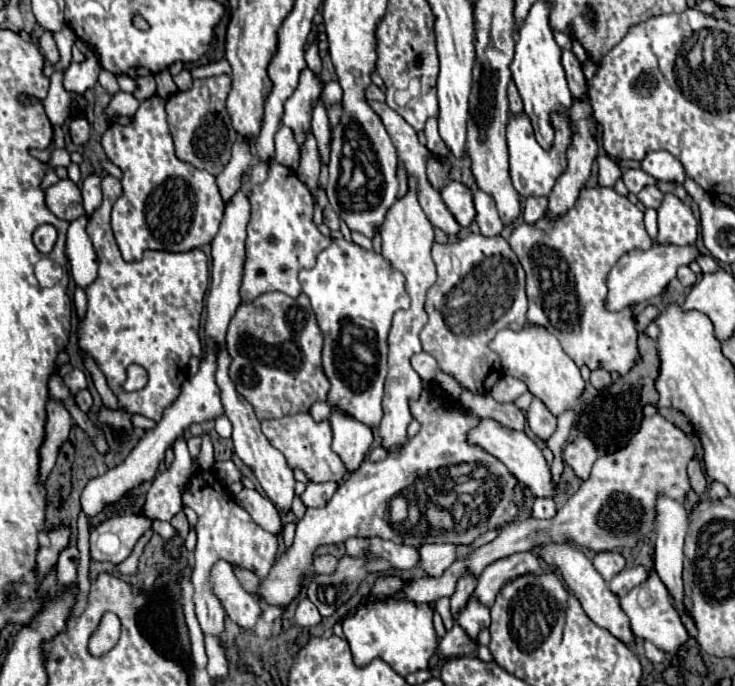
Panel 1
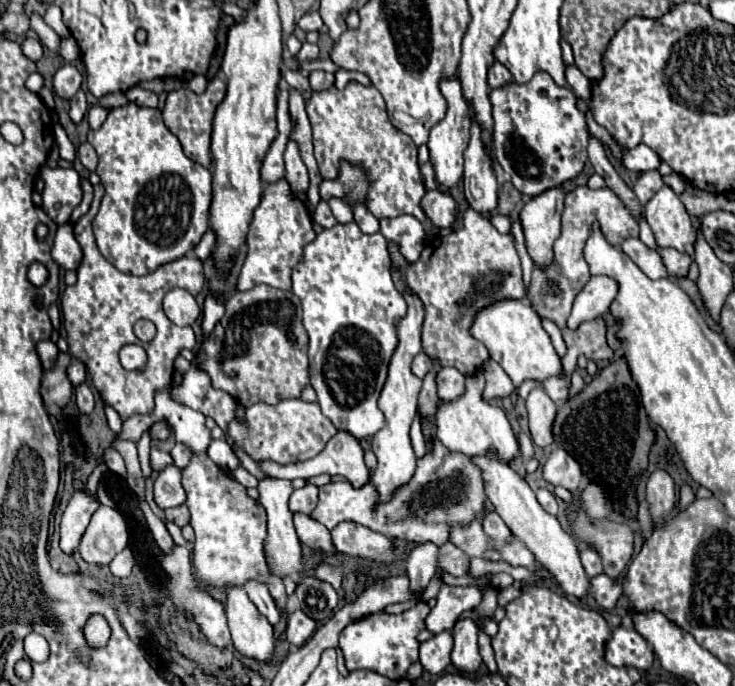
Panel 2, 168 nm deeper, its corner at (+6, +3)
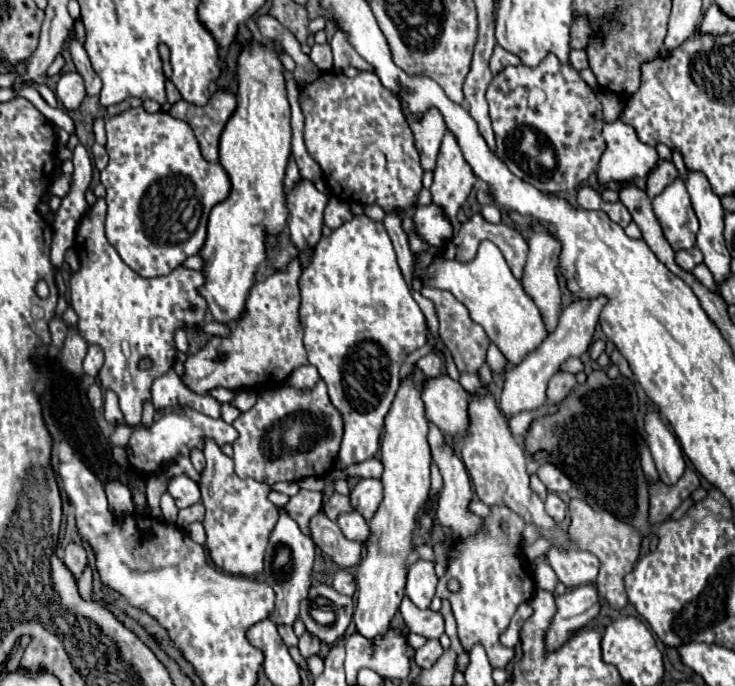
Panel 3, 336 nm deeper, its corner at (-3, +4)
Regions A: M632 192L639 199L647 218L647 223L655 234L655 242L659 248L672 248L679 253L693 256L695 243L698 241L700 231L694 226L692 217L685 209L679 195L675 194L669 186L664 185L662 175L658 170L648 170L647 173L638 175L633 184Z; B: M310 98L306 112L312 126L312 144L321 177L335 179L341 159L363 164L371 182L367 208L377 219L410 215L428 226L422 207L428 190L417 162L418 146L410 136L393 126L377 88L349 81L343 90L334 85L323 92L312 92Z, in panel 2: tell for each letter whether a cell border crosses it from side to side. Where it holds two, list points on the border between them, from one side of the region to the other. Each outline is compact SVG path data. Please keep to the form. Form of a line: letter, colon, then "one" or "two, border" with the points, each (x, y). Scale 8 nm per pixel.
A: two, border (663, 184), (652, 196), (643, 207)
B: one

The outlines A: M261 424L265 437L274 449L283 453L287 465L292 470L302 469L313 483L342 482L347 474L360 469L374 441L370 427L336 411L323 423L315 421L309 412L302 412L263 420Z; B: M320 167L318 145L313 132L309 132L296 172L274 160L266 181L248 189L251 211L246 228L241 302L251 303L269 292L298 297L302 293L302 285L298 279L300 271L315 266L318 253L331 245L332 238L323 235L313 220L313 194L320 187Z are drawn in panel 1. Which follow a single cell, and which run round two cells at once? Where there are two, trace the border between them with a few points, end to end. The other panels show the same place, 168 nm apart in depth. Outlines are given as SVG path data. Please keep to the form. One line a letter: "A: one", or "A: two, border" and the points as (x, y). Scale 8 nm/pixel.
A: two, border (327, 420), (331, 428), (330, 448), (339, 457), (348, 473)
B: two, border (296, 172), (296, 176), (312, 195)

